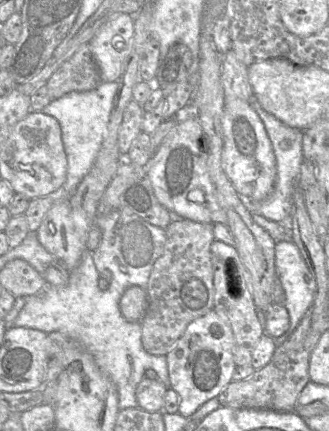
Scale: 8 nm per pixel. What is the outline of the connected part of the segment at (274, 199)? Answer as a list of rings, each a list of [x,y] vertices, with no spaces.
[[[252,93],[249,104],[260,117],[266,133],[271,141],[276,159],[276,178],[273,190],[264,200],[252,201],[245,200],[243,198],[243,202],[252,215],[261,215],[264,218],[274,222],[288,222],[292,216],[292,197],[297,189],[298,178],[300,176],[300,167],[304,160],[302,153],[303,130],[289,127],[270,113],[266,112],[259,104],[254,93]]]

